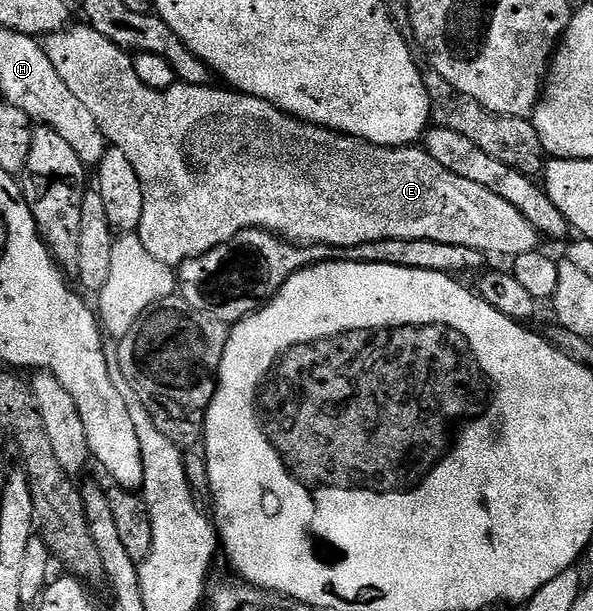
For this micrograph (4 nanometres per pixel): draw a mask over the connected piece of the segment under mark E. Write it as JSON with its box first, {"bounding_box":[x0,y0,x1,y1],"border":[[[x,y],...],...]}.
{"bounding_box":[43,26,539,266],"border":[[[70,26],[61,32],[56,32],[44,37],[43,47],[47,58],[51,58],[51,66],[59,70],[59,78],[67,82],[67,90],[91,110],[99,130],[103,130],[106,141],[112,147],[123,150],[123,154],[131,162],[135,174],[139,174],[139,182],[143,186],[143,218],[139,218],[139,226],[136,230],[138,236],[147,246],[150,254],[155,254],[159,262],[170,266],[179,266],[199,254],[207,254],[220,244],[226,244],[235,234],[239,234],[248,228],[261,228],[265,232],[271,232],[274,236],[280,236],[282,240],[290,244],[312,246],[326,244],[328,248],[354,248],[380,240],[430,240],[431,242],[447,242],[451,246],[467,246],[486,254],[494,252],[497,256],[512,258],[522,256],[528,252],[538,251],[539,234],[515,206],[509,202],[503,202],[499,194],[491,194],[491,190],[483,190],[475,182],[467,182],[467,178],[459,178],[459,174],[451,174],[451,170],[443,170],[431,154],[427,154],[424,147],[406,146],[403,148],[384,148],[368,144],[366,140],[360,140],[354,136],[345,136],[341,132],[332,132],[330,128],[320,128],[318,124],[307,124],[296,116],[289,116],[280,112],[271,102],[260,100],[257,96],[244,96],[242,92],[230,90],[228,87],[213,88],[214,86],[191,86],[180,82],[172,84],[167,90],[151,90],[151,86],[143,86],[139,82],[139,74],[135,74],[133,56],[125,52],[115,42],[110,42],[99,34],[99,30],[88,26]]]}

